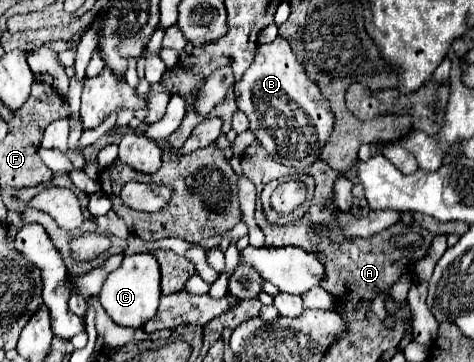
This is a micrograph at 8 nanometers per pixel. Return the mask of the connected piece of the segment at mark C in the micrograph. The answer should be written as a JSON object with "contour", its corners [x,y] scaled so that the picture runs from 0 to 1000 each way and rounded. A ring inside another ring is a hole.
{"contour":[[[321,699],[262,704],[257,732],[236,749],[211,804],[211,837],[245,898],[295,909],[333,859],[338,837],[338,732]]]}

